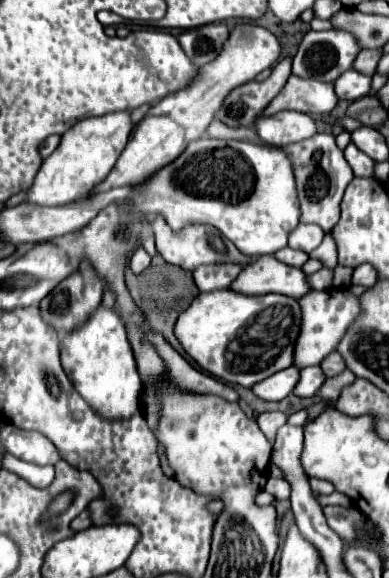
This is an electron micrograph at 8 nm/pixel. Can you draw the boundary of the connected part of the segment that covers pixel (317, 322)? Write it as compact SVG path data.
M334 287L330 291L308 291L304 297L298 299L298 305L302 309L302 325L300 325L300 335L296 339L294 367L304 369L308 365L320 365L320 359L324 359L324 355L336 351L340 335L344 335L348 323L356 319L356 315L360 313L360 305L356 295L352 295L346 289L334 289Z

